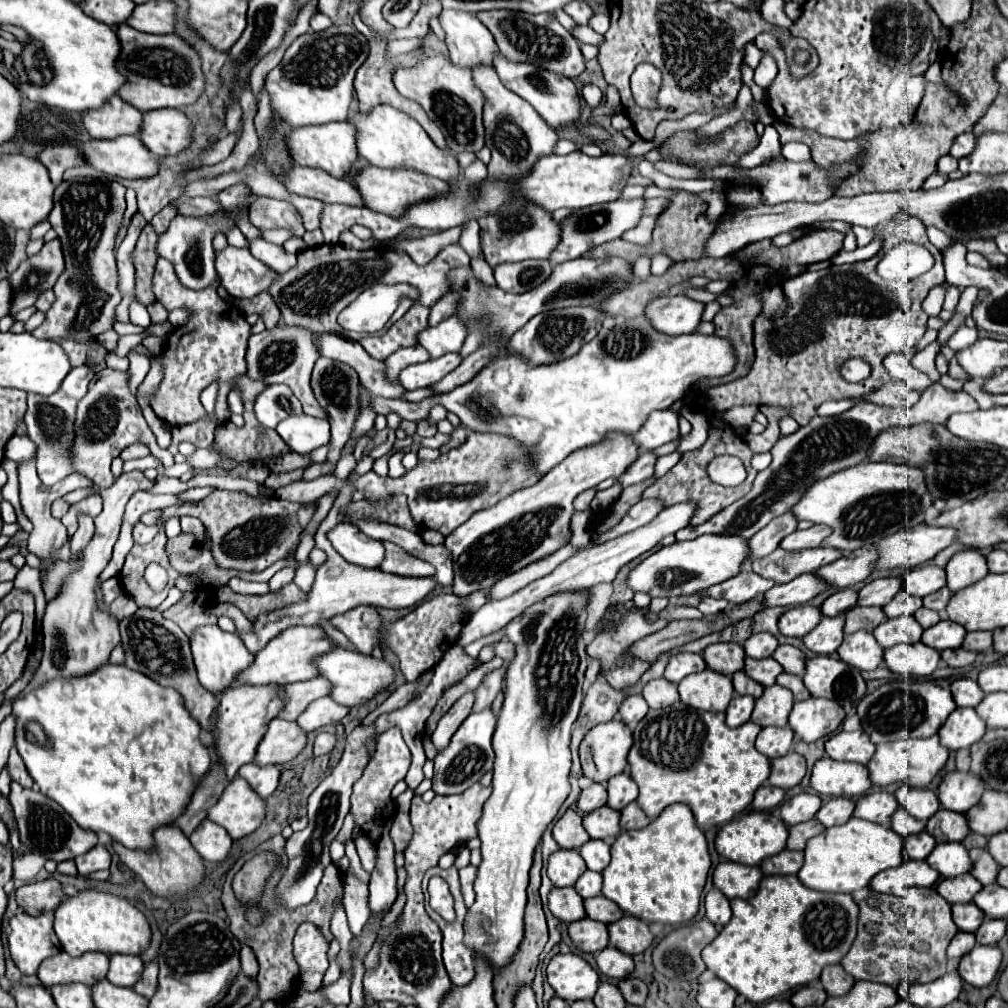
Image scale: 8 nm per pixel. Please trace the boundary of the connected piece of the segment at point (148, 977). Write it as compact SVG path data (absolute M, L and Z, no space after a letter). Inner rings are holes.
M154 961L154 963L148 963L148 965L146 965L146 969L144 969L140 981L134 985L134 991L136 991L138 995L150 999L150 997L156 993L156 989L158 989L156 977L158 977L158 963Z

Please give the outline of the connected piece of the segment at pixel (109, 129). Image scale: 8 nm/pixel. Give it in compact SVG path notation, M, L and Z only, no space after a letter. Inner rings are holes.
M114 95L102 111L84 113L84 127L94 139L116 139L122 135L138 135L142 129L142 117L142 111Z

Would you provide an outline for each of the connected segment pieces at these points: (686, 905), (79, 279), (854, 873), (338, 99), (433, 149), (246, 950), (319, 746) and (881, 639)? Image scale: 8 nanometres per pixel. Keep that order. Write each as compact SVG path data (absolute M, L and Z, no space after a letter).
M670 805L648 827L638 831L622 831L614 841L610 853L612 853L612 861L602 871L602 877L604 877L602 895L614 901L624 913L648 923L658 921L668 925L686 923L698 913L700 895L710 871L710 853L708 853L706 837L702 829L696 825L690 807Z
M74 177L56 187L54 209L48 221L62 241L66 271L54 285L56 301L46 311L44 323L32 331L34 337L86 341L112 327L116 305L122 301L116 269L116 235L124 211L124 185L112 179Z
M852 817L848 823L828 827L822 835L816 835L810 839L810 843L806 843L804 865L798 871L798 879L816 891L852 893L856 889L868 887L876 873L898 867L902 863L902 849L904 839L892 829Z
M332 25L320 33L300 35L266 77L272 111L290 127L344 121L354 99L356 71L366 57L368 39L354 25Z
M386 105L382 107L374 107L374 111L370 111L370 115L358 113L352 123L358 127L358 153L370 161L370 165L374 167L384 167L384 169L416 169L418 173L430 175L430 177L438 177L442 181L452 181L458 177L460 173L460 165L456 161L456 157L446 151L446 149L438 149L430 137L426 135L426 131L422 131L420 123L410 119L408 115L402 115L402 111L398 109L390 109Z
M246 945L242 947L240 961L242 961L242 971L244 971L244 975L250 977L250 979L256 979L256 973L258 973L258 961L256 961L256 957L254 957L254 953L252 953L250 947L246 947Z
M320 733L314 741L314 755L326 755L334 749L336 737L332 733Z
M896 617L896 619L886 619L880 623L872 635L880 643L882 649L894 647L898 643L916 643L922 637L922 627L914 617Z

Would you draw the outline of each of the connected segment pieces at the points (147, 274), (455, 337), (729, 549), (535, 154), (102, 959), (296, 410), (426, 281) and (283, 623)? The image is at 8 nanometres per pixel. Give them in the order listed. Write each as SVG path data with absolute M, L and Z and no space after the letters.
M146 225L142 229L142 235L136 243L132 261L136 267L136 297L140 303L150 305L156 301L154 291L152 291L152 275L154 275L154 267L156 267L156 241L158 235L154 233L154 229L150 225Z
M450 317L436 327L428 327L418 335L418 343L428 349L432 357L458 353L468 337L468 327L460 317Z
M700 535L692 541L676 541L644 559L628 577L628 585L634 591L646 591L650 597L678 597L706 591L708 587L722 583L742 569L746 559L748 541L738 535Z
M476 67L474 83L486 95L484 107L484 127L486 127L486 145L492 149L492 161L488 163L488 177L492 181L518 181L524 177L532 165L542 155L552 155L558 143L558 133L552 127L542 123L542 117L518 95L508 91L498 79L494 67Z
M66 951L46 959L38 969L38 979L44 987L60 985L60 983L84 983L92 987L102 981L108 973L110 959L102 953L86 953L78 959L70 957Z
M270 385L266 391L262 391L254 403L254 413L258 421L268 427L276 429L276 425L290 417L302 413L302 403L294 397L292 389L286 385Z
M320 245L306 249L298 253L298 265L284 273L274 287L270 287L270 295L278 303L284 323L286 325L302 325L310 327L312 331L322 331L322 333L336 333L348 339L362 339L362 333L350 333L344 331L338 323L336 317L338 313L352 303L364 289L376 285L376 283L386 283L386 285L396 285L396 283L408 283L420 289L420 303L432 307L442 295L450 293L450 281L448 281L448 271L454 267L470 267L470 257L460 245L448 245L444 247L434 261L428 265L416 265L408 253L404 251L392 251L386 247L376 247L368 251L354 251L354 249L344 249L342 245Z
M351 473L346 486L340 490L340 494L334 501L328 517L320 523L318 531L316 531L316 547L326 551L328 561L316 571L316 581L312 585L312 591L308 593L308 599L304 603L298 605L290 605L284 607L282 611L274 611L270 615L260 615L252 625L254 625L254 633L246 635L240 633L244 645L248 647L250 653L258 653L262 647L266 647L266 643L270 639L274 639L276 635L280 635L286 627L292 625L318 625L320 619L330 619L334 615L346 613L352 607L358 605L374 605L374 607L390 607L390 609L402 609L402 607L414 607L416 603L420 603L436 585L434 579L410 579L410 577L398 577L398 575L390 575L384 573L380 569L364 569L364 567L354 567L352 563L346 563L346 559L342 559L336 549L332 547L332 543L328 541L326 533L340 523L338 519L338 509L351 502L352 493L356 491L352 483L356 481L358 475Z

